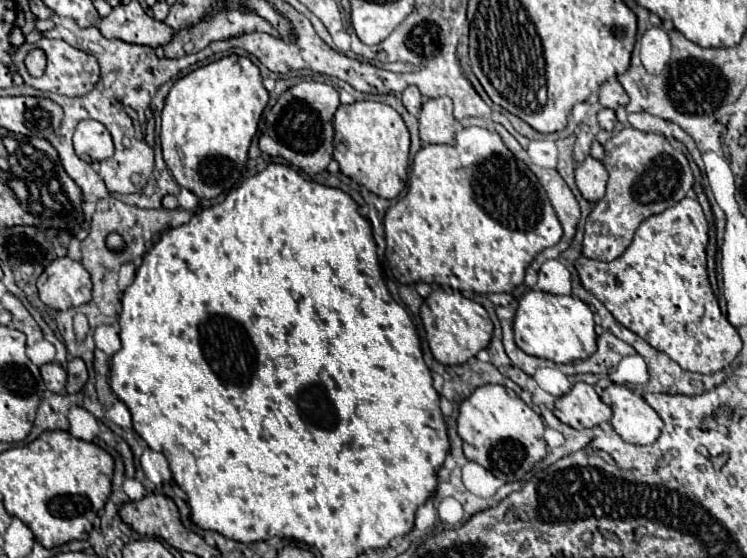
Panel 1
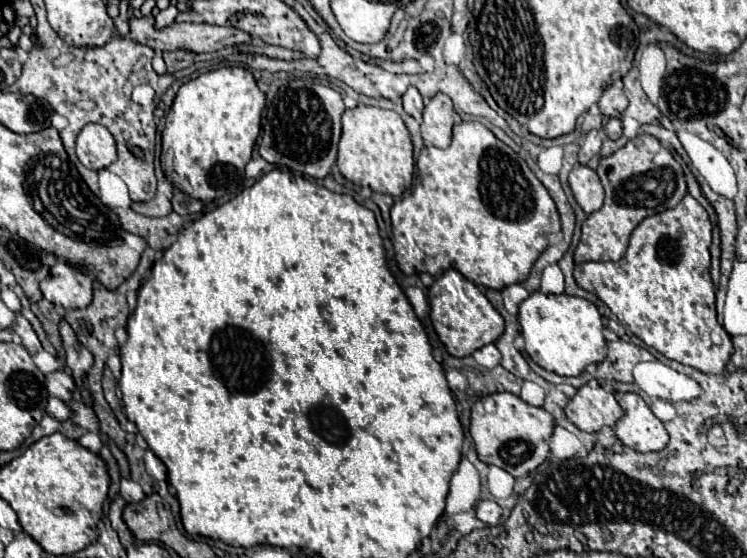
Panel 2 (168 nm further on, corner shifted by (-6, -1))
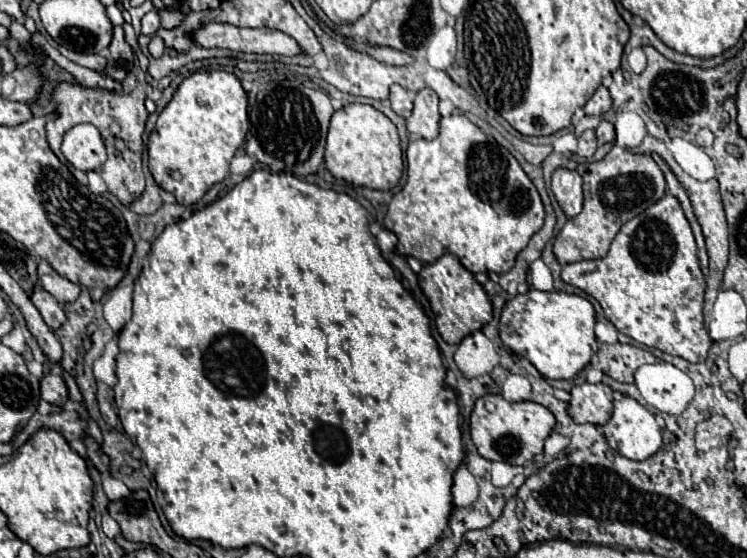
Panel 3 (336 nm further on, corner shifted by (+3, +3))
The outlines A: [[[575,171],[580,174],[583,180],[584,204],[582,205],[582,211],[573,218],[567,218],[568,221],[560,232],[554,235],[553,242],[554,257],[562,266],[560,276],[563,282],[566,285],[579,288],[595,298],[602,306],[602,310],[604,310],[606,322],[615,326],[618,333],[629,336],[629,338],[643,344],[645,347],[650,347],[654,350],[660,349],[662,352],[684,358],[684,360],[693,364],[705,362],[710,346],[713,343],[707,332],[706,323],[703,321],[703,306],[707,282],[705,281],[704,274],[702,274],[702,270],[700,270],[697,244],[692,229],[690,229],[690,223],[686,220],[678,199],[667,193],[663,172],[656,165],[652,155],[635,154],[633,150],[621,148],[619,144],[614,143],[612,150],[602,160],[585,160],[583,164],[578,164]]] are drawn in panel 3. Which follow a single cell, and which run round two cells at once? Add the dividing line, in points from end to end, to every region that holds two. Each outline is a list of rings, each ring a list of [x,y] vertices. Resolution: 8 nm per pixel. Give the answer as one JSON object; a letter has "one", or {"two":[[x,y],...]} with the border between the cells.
{"A":{"two":[[666,193],[629,219],[617,231],[604,257],[581,259],[566,263],[562,267]]}}

